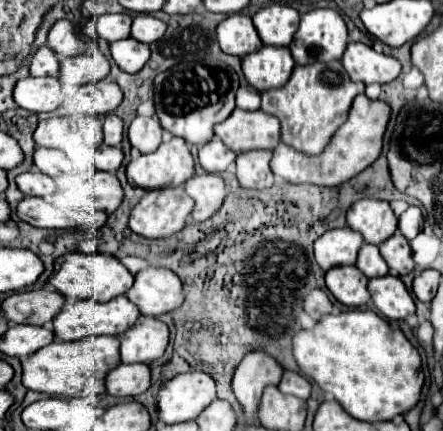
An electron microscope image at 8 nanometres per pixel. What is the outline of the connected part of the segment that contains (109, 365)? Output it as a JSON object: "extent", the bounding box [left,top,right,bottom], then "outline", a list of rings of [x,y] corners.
{"extent":[23,337,121,397],"outline":[[[89,337],[71,343],[53,341],[35,351],[23,361],[23,385],[31,391],[61,395],[61,397],[89,397],[105,393],[105,377],[121,363],[117,337]]]}

